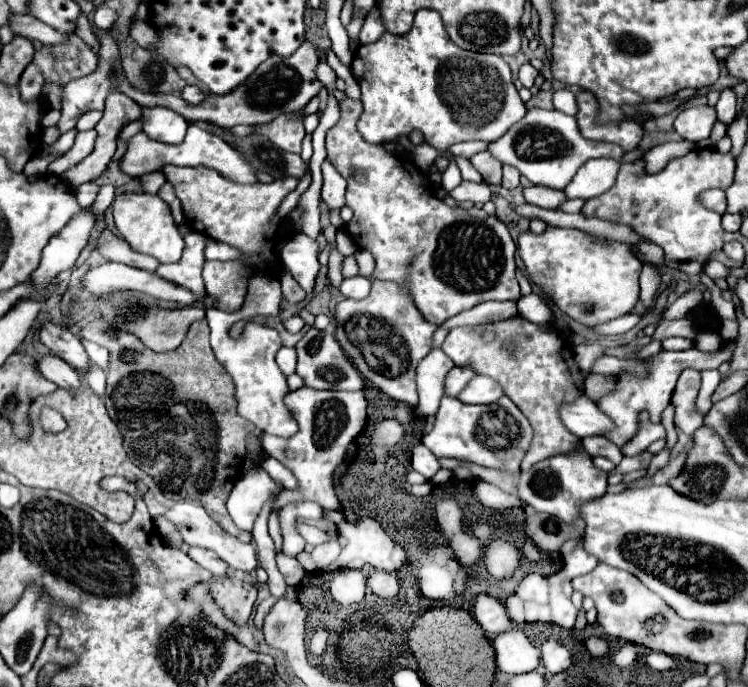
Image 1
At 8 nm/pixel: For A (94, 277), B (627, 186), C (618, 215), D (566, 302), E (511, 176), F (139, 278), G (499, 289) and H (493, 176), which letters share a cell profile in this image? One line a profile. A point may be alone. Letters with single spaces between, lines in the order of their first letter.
A F
B C
D
E
G
H

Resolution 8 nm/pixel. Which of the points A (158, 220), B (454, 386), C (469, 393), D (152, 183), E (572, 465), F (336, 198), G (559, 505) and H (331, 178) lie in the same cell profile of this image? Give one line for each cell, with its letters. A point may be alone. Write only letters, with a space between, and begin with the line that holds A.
A
B
C
D
E G
F H

